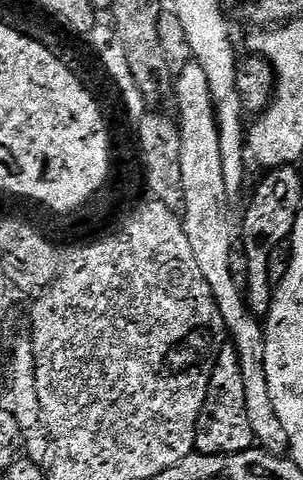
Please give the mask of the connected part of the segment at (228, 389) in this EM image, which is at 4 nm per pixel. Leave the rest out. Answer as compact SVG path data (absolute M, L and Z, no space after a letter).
M230 345L221 346L218 361L212 370L206 401L196 426L196 451L202 455L233 455L253 450L256 438L250 429L250 417L246 417L246 388L242 382L242 365L238 365L238 353Z

